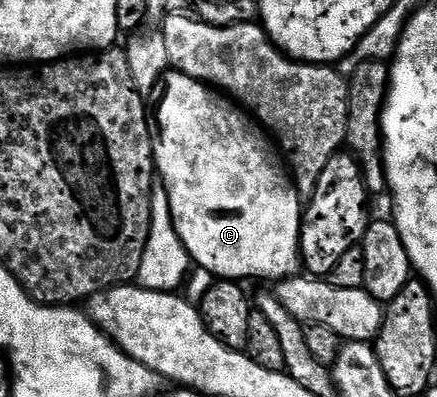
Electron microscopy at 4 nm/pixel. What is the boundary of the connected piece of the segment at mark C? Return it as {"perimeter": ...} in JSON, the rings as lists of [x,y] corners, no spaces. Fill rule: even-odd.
{"perimeter":[[[170,69],[162,77],[155,90],[157,107],[151,110],[151,130],[153,133],[153,164],[159,175],[160,185],[169,193],[171,216],[183,244],[187,248],[190,259],[197,262],[209,274],[217,274],[221,280],[246,280],[245,278],[273,278],[280,280],[292,278],[298,273],[301,256],[301,216],[303,213],[303,198],[299,193],[292,177],[291,171],[283,161],[274,139],[238,103],[224,93],[218,92],[214,87],[200,82],[181,73],[180,70]]]}

